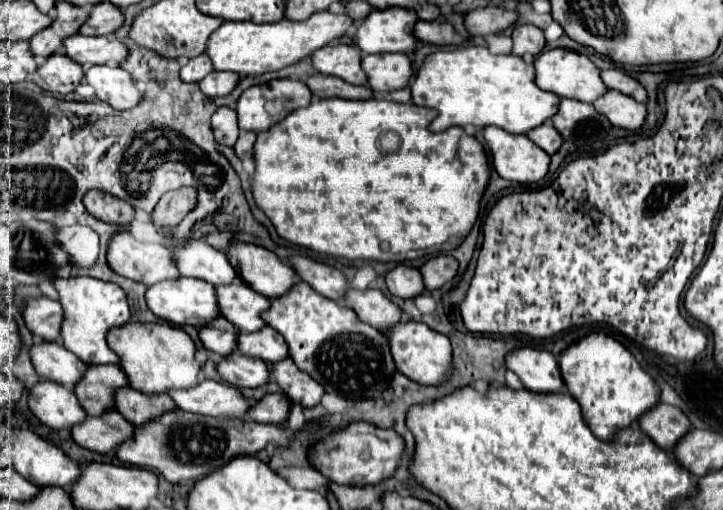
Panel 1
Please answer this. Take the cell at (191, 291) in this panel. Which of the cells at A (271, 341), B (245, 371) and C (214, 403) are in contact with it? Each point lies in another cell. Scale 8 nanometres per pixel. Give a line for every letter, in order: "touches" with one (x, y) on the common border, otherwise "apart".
A: apart
B: apart
C: apart

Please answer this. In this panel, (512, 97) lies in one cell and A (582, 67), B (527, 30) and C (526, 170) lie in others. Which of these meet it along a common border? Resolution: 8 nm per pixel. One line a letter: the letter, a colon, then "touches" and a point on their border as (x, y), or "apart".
A: touches (541, 88)
B: touches (518, 55)
C: touches (504, 129)

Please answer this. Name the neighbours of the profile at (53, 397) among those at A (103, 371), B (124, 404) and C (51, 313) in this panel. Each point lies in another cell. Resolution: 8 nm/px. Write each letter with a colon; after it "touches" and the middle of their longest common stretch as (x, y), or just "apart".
A: touches (79, 402)
B: apart
C: apart

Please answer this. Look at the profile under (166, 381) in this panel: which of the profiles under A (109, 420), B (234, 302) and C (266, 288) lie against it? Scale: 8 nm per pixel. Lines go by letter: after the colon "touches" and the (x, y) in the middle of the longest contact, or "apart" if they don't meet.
A: apart
B: apart
C: apart

